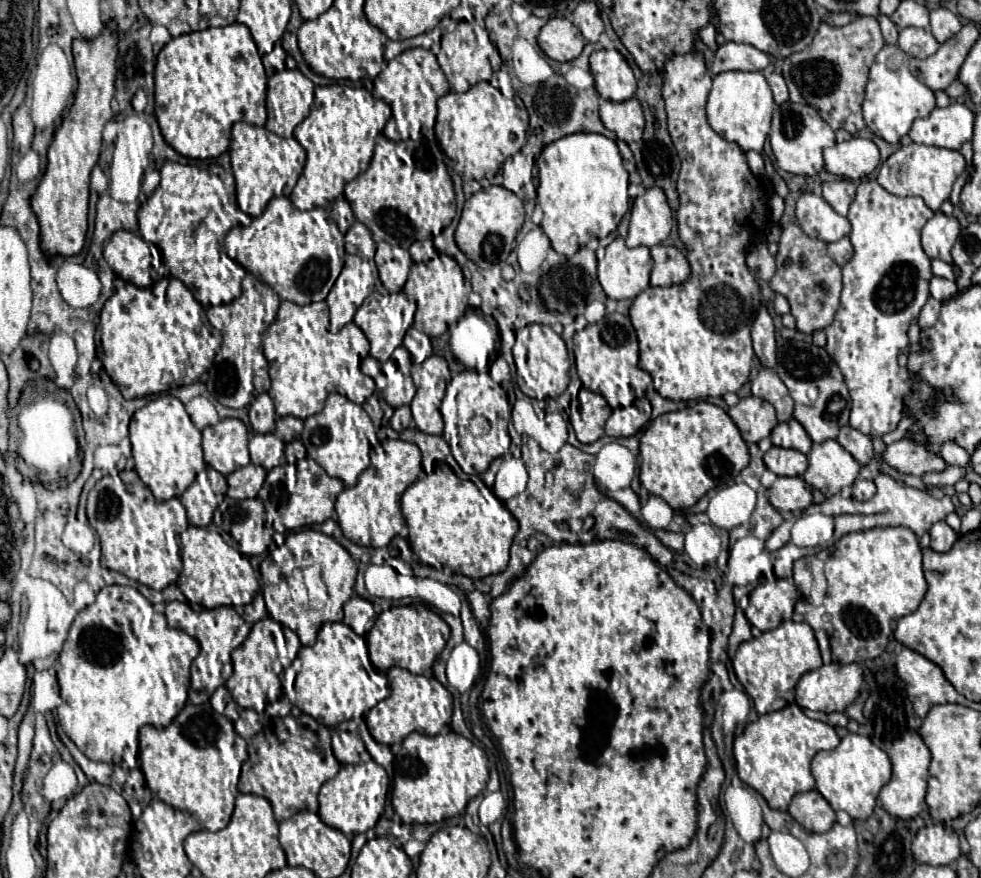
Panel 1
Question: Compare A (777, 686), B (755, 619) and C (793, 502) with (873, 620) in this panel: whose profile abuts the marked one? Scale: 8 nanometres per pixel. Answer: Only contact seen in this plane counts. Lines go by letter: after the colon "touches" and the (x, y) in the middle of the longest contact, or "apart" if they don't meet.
A: touches (813, 632)
B: touches (796, 601)
C: apart

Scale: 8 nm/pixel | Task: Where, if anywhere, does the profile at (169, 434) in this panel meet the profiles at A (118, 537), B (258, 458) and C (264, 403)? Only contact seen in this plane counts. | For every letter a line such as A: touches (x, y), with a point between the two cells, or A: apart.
A: touches (160, 501)
B: apart
C: apart

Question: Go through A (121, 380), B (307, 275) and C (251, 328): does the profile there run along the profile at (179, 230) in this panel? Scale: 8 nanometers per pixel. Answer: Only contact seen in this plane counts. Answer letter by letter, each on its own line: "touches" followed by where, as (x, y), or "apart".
A: touches (195, 298)
B: touches (224, 249)
C: touches (231, 300)

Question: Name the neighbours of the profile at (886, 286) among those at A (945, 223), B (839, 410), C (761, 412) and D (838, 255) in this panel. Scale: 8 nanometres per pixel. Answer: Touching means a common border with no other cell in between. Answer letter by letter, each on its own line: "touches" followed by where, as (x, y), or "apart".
A: touches (920, 239)
B: touches (843, 379)
C: apart
D: touches (852, 251)

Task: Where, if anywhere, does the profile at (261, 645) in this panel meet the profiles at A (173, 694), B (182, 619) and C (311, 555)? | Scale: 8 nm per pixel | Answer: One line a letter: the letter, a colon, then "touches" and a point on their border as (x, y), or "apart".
A: apart
B: touches (231, 654)
C: touches (287, 627)

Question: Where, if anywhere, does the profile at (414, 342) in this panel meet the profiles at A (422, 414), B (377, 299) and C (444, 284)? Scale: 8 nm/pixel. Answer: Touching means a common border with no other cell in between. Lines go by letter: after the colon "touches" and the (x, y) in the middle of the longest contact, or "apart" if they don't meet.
A: touches (424, 361)
B: touches (404, 335)
C: touches (422, 331)

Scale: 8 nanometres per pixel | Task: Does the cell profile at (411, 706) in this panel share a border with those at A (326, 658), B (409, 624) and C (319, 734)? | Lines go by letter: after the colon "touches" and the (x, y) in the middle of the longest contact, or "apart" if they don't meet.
A: touches (383, 698)
B: touches (406, 669)
C: apart

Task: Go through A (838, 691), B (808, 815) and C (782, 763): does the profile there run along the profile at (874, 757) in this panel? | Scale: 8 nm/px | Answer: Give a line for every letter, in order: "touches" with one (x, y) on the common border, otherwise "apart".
A: apart
B: touches (825, 799)
C: touches (814, 756)

